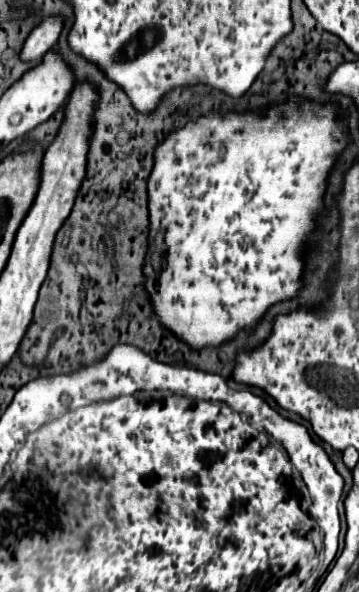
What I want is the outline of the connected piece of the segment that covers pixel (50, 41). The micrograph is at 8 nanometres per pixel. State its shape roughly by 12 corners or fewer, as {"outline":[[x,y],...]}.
{"outline":[[62,18],[42,20],[26,38],[20,60],[38,62],[60,36]]}

